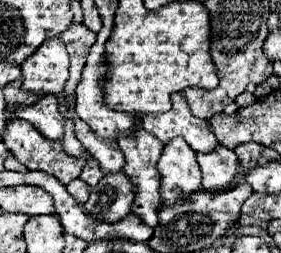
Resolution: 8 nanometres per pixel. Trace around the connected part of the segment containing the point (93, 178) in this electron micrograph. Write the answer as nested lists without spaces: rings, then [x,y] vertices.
[[[87,159],[87,165],[85,165],[85,169],[81,171],[81,175],[79,175],[79,179],[81,181],[85,181],[87,185],[97,185],[101,179],[103,179],[103,171],[99,171],[99,163],[95,163],[95,159]]]

